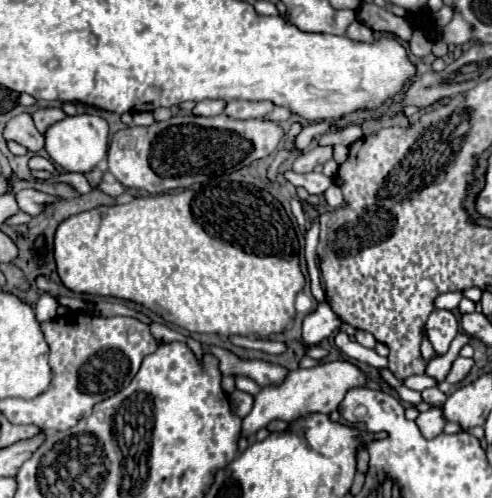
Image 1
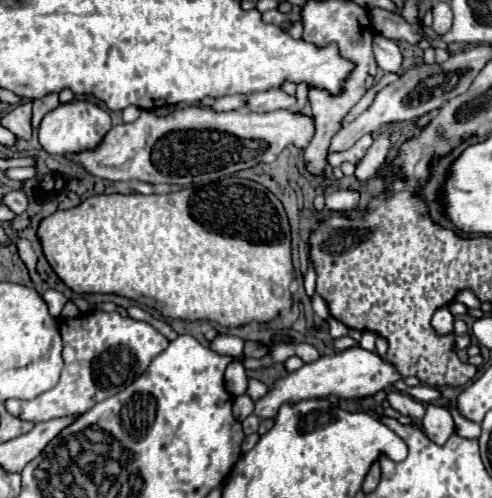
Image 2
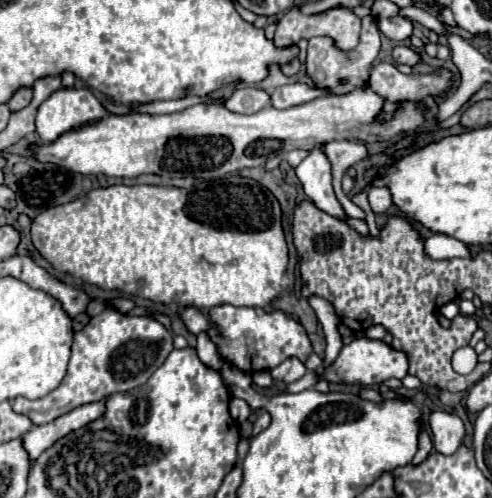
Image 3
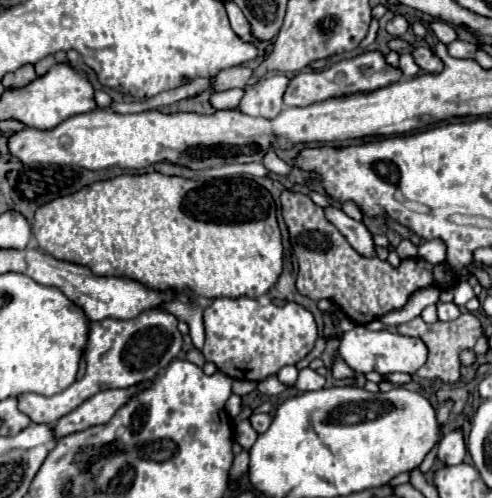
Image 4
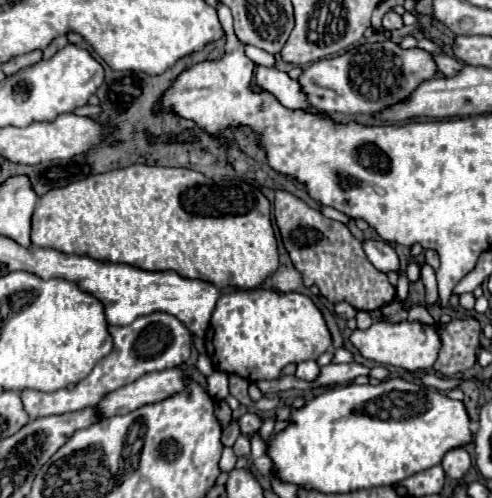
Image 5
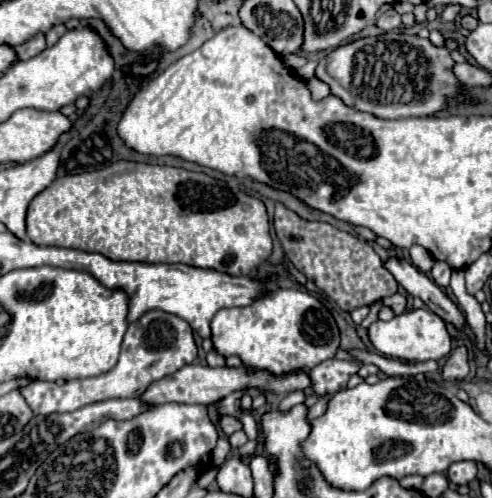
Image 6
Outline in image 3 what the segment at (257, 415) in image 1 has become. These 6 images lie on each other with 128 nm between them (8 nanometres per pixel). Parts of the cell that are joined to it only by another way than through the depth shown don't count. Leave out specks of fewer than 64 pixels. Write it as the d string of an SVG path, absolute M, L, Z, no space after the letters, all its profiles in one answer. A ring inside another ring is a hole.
M366 336L356 338L352 344L346 344L338 358L330 364L324 366L318 376L326 382L332 384L348 384L348 386L376 386L386 382L388 378L404 378L408 374L408 358L402 352L392 352L392 348L388 344L384 344L382 340L368 340Z

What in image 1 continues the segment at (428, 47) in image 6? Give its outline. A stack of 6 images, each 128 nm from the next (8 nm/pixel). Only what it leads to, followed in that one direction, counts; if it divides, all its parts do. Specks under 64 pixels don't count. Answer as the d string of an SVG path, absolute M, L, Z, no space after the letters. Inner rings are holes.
M230 100L224 108L224 114L234 120L250 120L250 118L262 118L268 112L272 112L272 104L264 102L246 102L246 100Z

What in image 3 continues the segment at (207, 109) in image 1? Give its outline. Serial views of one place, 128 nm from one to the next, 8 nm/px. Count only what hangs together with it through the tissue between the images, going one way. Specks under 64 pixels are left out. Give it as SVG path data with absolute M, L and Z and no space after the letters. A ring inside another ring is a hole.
M242 88L242 90L236 90L226 102L224 106L230 110L230 112L240 112L240 114L254 114L268 104L268 92L264 90L256 90L256 88Z

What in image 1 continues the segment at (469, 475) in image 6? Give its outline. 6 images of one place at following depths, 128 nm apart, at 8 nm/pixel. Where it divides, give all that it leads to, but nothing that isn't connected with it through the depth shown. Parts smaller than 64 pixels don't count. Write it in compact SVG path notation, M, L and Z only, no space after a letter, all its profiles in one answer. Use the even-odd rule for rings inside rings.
M430 408L426 412L420 412L418 418L416 418L416 426L420 428L422 436L424 438L434 438L442 432L444 428L444 418L442 418L442 410L436 410L436 408Z

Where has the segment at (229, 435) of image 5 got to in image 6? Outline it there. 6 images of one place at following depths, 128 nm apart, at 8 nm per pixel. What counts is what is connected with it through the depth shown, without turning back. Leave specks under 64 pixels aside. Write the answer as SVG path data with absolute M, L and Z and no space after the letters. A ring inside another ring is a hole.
M220 436L218 438L218 444L216 444L216 448L214 448L214 452L212 452L212 462L210 462L210 466L220 466L228 456L230 456L230 442L228 442L228 436Z

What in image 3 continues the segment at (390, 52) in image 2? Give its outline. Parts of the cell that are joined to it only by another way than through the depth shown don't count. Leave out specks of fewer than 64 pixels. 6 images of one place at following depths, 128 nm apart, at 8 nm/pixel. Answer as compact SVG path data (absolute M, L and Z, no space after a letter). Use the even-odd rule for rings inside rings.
M396 46L392 50L392 64L408 64L416 66L418 64L418 54L406 46Z

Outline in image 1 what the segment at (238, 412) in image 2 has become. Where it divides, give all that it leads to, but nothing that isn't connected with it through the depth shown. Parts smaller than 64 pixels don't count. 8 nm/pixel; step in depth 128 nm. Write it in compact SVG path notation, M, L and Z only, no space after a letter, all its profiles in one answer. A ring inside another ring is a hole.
M234 390L234 392L230 394L230 408L232 408L232 412L234 412L238 418L244 418L244 416L252 410L252 404L254 404L254 396L248 394L248 392Z

